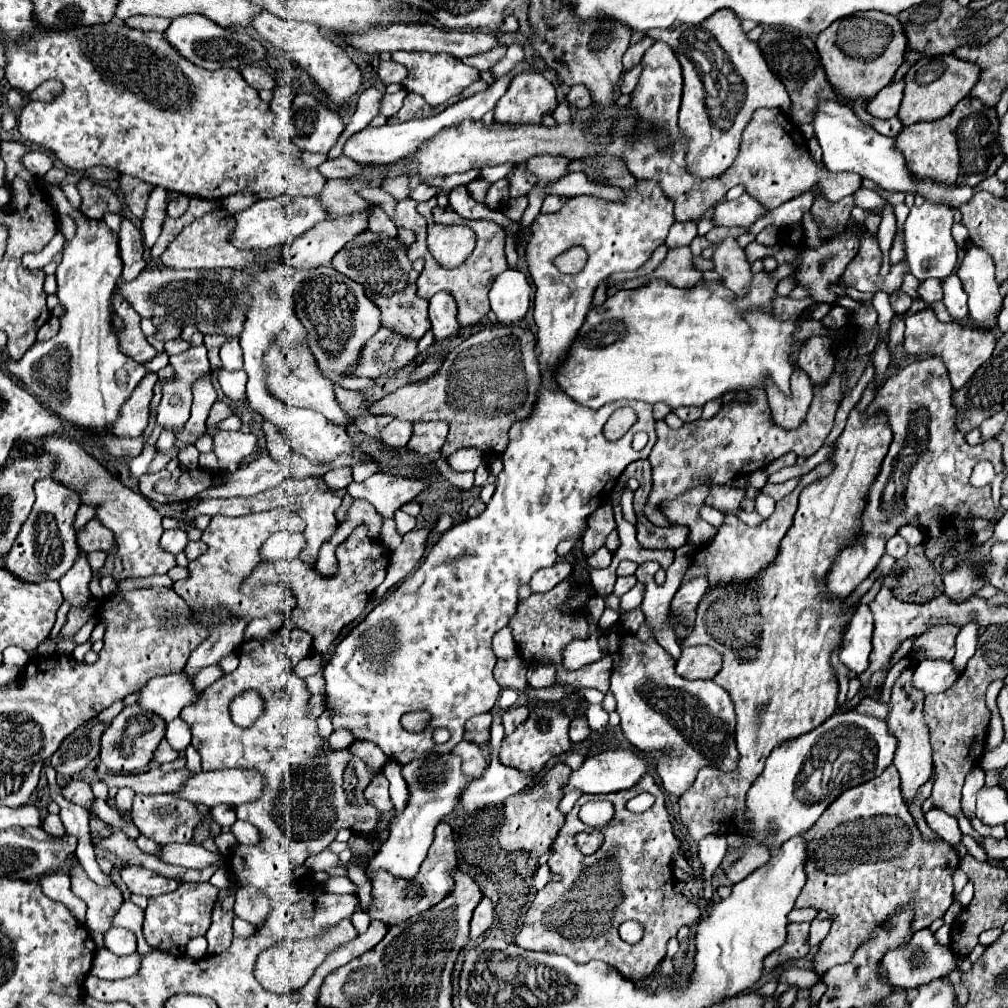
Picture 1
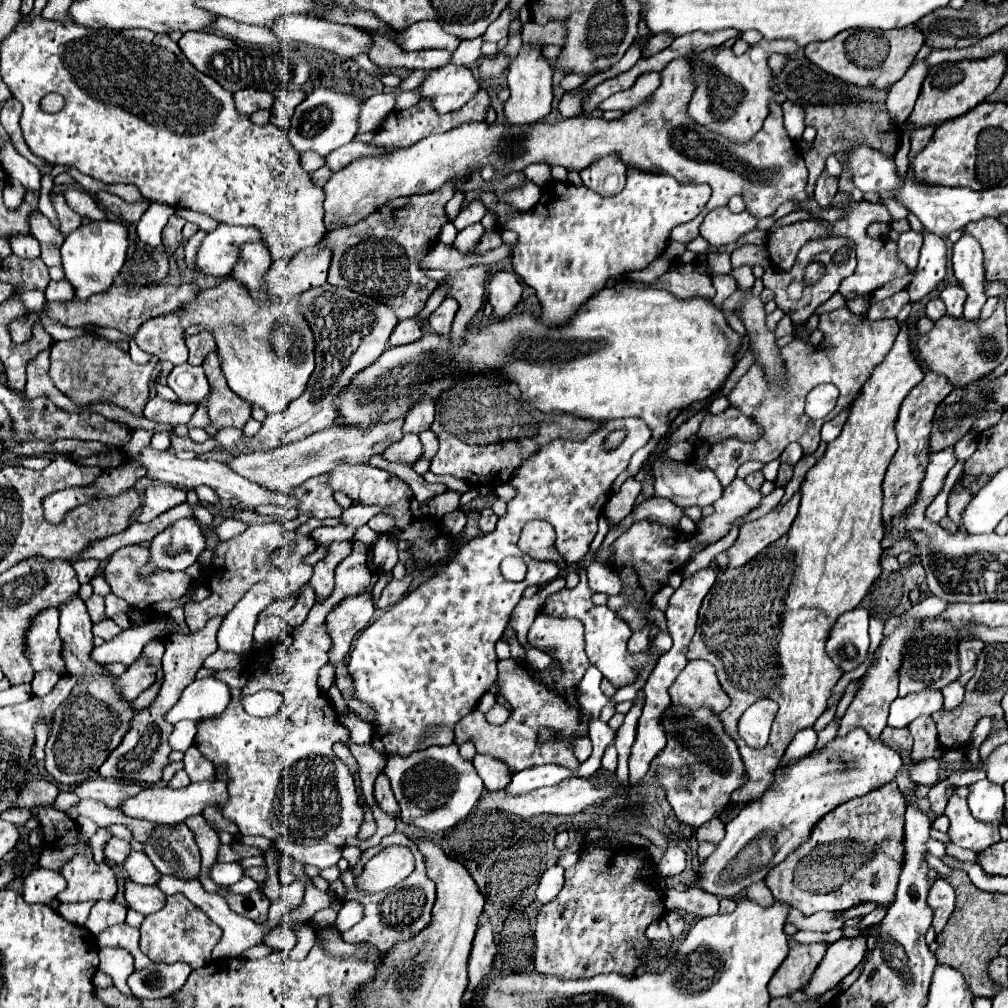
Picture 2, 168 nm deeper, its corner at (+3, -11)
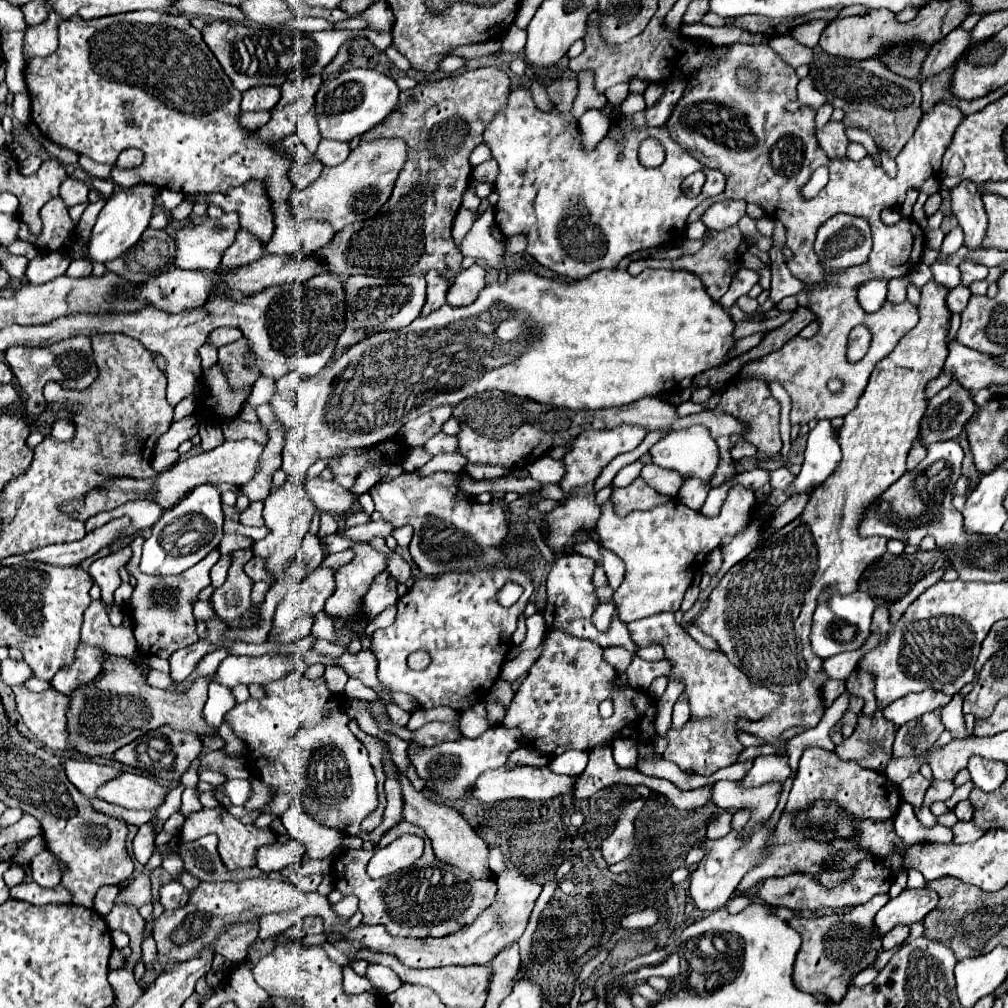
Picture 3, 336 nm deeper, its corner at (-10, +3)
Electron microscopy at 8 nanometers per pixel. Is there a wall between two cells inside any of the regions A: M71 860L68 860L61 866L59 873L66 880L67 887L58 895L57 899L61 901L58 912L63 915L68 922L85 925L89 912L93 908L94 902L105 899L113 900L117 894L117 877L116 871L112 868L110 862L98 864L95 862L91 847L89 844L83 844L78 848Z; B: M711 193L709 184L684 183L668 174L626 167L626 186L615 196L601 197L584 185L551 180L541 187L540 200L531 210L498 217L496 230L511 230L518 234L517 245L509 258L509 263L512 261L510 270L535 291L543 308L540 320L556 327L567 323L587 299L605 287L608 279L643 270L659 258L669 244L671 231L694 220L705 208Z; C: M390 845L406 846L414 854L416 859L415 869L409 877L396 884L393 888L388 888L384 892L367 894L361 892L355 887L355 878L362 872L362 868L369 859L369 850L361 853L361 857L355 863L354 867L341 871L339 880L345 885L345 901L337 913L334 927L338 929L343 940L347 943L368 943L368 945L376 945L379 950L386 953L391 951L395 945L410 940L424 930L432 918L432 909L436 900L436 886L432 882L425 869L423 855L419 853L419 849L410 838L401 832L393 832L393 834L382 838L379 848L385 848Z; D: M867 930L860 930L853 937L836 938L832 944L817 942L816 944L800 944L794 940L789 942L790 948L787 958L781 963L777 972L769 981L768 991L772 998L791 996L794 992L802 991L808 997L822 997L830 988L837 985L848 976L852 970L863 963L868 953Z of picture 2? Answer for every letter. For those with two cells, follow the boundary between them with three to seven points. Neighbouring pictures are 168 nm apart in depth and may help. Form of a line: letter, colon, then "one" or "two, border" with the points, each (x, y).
A: two, border (93, 902), (85, 900), (61, 903)
B: one
C: two, border (345, 900), (355, 899), (362, 906), (362, 918), (342, 933)
D: two, border (830, 944), (815, 968), (802, 991)

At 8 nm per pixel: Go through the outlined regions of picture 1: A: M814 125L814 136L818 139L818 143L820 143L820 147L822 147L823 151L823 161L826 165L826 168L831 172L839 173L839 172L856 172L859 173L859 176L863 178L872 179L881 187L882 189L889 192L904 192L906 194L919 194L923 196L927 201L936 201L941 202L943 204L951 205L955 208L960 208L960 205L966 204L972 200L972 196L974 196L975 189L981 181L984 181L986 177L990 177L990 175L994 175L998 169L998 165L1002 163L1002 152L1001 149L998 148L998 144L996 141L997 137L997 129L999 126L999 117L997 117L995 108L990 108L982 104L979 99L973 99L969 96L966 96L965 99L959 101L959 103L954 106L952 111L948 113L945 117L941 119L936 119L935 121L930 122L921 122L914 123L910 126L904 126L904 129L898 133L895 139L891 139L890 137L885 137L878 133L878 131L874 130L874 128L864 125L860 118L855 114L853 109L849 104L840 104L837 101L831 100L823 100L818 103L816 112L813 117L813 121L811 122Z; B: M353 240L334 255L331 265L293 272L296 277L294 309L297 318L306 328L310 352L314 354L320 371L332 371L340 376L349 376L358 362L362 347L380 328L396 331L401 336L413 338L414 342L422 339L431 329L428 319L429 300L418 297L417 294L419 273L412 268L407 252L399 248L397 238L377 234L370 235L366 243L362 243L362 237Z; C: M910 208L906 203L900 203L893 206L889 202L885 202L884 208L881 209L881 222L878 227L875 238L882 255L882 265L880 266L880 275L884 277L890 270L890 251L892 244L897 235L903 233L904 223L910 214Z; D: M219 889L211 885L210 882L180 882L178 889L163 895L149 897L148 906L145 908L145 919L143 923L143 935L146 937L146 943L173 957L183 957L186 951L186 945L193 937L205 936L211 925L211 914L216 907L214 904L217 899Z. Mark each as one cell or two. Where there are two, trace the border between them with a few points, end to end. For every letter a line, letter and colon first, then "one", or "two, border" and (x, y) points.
A: two, border (895, 139), (893, 145), (917, 179), (973, 188)
B: two, border (330, 265), (352, 280), (355, 280), (362, 287), (363, 293), (379, 311), (381, 327)
C: two, border (893, 206), (892, 212), (895, 218), (895, 231), (897, 234)
D: one

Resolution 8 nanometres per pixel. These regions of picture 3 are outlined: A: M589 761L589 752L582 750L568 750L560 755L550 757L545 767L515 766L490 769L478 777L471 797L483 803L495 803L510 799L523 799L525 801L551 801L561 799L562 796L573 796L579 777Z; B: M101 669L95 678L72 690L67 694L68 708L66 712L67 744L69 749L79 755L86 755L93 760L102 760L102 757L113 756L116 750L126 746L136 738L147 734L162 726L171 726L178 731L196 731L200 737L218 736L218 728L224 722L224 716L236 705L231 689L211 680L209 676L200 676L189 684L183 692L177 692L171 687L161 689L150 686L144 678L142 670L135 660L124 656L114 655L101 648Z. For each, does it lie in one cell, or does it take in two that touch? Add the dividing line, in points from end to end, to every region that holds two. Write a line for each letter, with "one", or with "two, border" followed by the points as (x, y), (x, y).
A: two, border (545, 767), (553, 773), (577, 774), (579, 776)
B: two, border (210, 679), (206, 690), (206, 699), (202, 706), (202, 717), (213, 734)

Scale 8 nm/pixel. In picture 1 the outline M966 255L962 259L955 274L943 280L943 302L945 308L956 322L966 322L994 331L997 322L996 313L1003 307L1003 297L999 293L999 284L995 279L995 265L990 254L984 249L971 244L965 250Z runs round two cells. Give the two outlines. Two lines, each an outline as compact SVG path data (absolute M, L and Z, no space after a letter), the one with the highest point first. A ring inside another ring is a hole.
M971 244L965 250L955 275L962 282L968 298L970 323L994 331L997 322L996 313L1003 307L1003 297L999 293L999 284L995 279L995 265L990 254Z
M952 274L943 280L943 302L956 322L966 322L969 318L968 298L958 275Z

